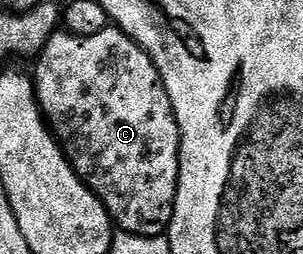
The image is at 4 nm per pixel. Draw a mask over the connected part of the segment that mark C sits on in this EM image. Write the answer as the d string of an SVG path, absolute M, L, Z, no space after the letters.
M115 27L89 37L57 31L39 53L36 63L34 84L40 111L74 172L108 208L115 228L139 237L167 234L180 174L180 128L170 95L148 52Z

